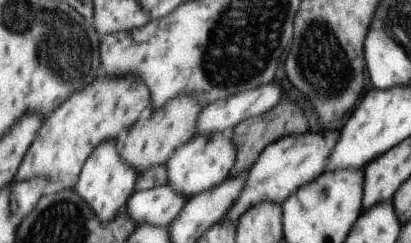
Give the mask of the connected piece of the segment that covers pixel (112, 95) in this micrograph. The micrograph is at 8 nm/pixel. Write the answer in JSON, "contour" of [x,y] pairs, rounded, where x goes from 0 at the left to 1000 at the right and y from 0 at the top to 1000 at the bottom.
{"contour":[[[251,321],[226,337],[207,379],[182,379],[139,461],[112,481],[97,551],[85,572],[51,708],[41,708],[41,749],[75,749],[90,724],[109,724],[134,757],[182,770],[204,675],[214,667],[243,593],[255,576],[294,580],[307,547],[341,494],[370,436],[372,395],[353,329],[275,329]]]}

